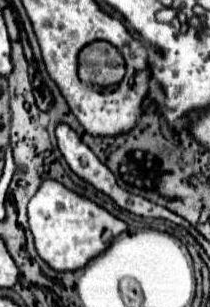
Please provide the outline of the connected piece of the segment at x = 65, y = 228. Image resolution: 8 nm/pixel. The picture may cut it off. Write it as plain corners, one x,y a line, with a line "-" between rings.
47,179
29,201
29,229
43,261
55,271
75,271
103,253
119,233
127,231
127,223
113,217
95,201
67,189
63,183

